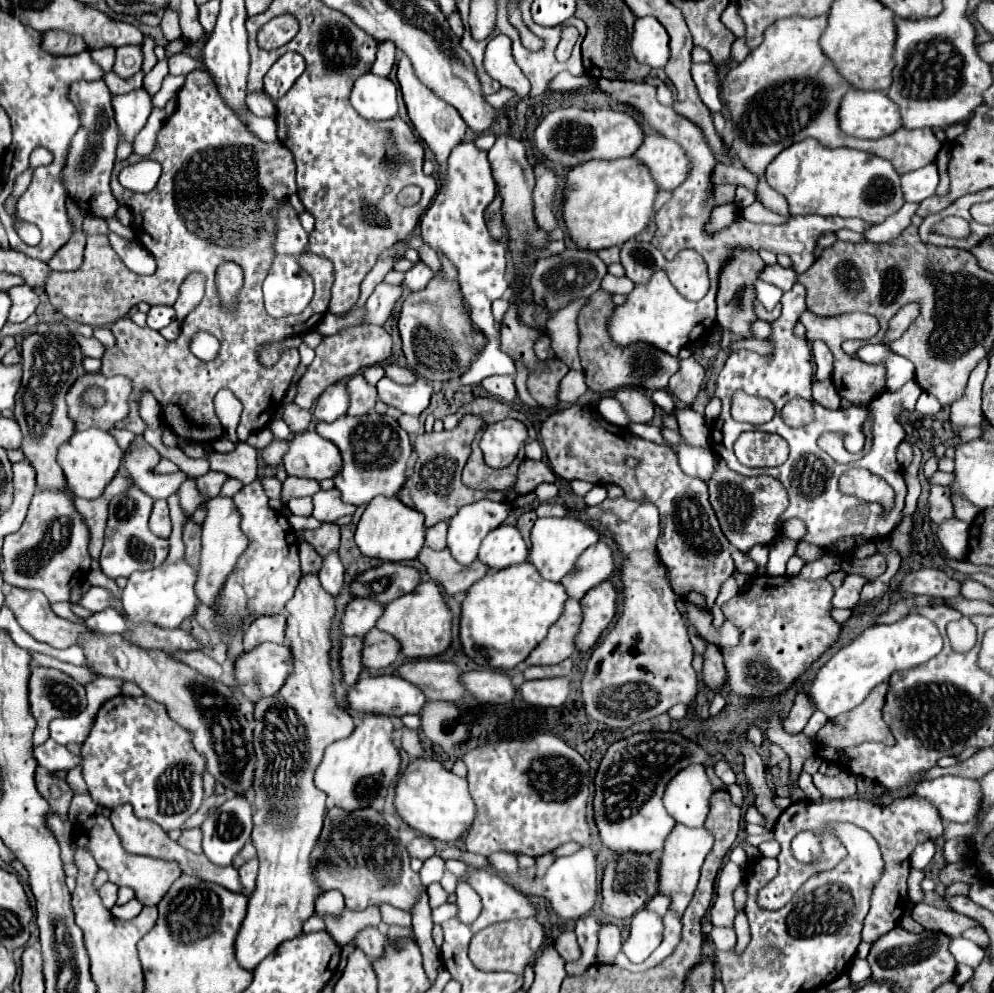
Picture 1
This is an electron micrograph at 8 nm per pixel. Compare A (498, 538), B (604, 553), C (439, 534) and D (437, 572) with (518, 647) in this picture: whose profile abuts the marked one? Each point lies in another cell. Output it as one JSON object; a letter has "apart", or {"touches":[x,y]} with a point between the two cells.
{"A":{"touches":[509,565]},"B":{"touches":[564,590]},"C":"apart","D":{"touches":[474,583]}}

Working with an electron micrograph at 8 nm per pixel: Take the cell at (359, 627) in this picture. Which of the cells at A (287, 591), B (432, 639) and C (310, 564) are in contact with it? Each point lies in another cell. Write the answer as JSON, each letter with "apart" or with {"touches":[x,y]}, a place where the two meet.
{"A":"apart","B":{"touches":[380,616]},"C":"apart"}

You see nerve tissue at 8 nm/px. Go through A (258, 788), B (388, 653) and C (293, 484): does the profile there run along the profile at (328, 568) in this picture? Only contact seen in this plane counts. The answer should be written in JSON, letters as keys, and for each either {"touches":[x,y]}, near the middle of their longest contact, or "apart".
{"A":{"touches":[324,588]},"B":"apart","C":"apart"}

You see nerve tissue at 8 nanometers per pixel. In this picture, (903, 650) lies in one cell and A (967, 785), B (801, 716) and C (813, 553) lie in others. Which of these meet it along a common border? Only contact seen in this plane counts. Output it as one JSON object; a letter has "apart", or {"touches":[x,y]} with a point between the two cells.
{"A":"apart","B":{"touches":[810,700]},"C":"apart"}

